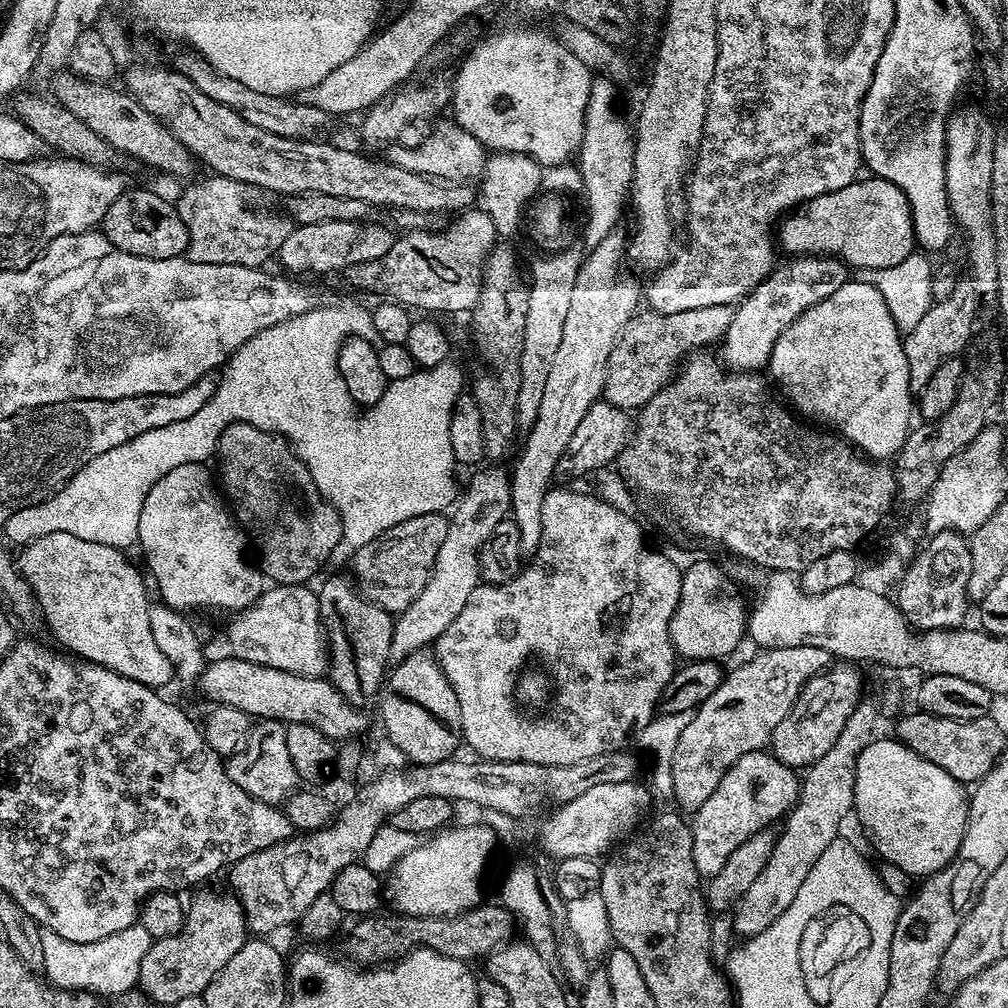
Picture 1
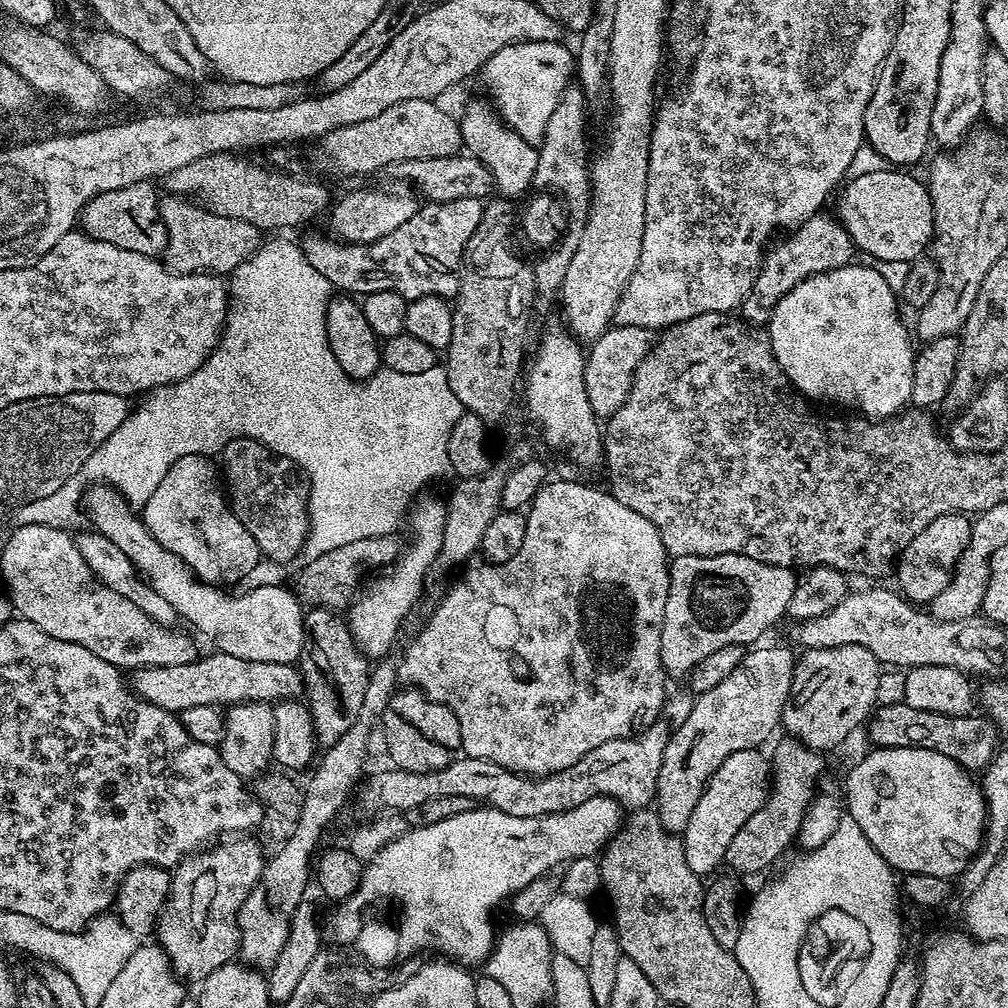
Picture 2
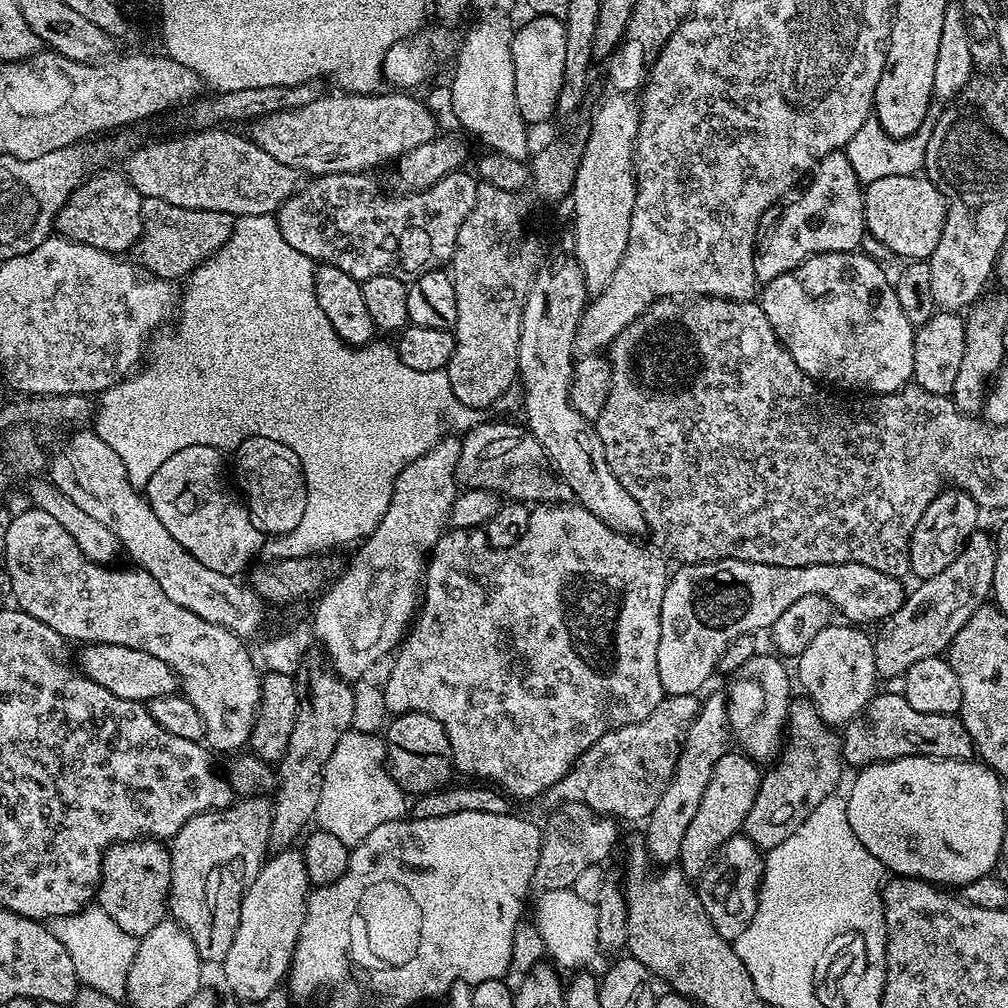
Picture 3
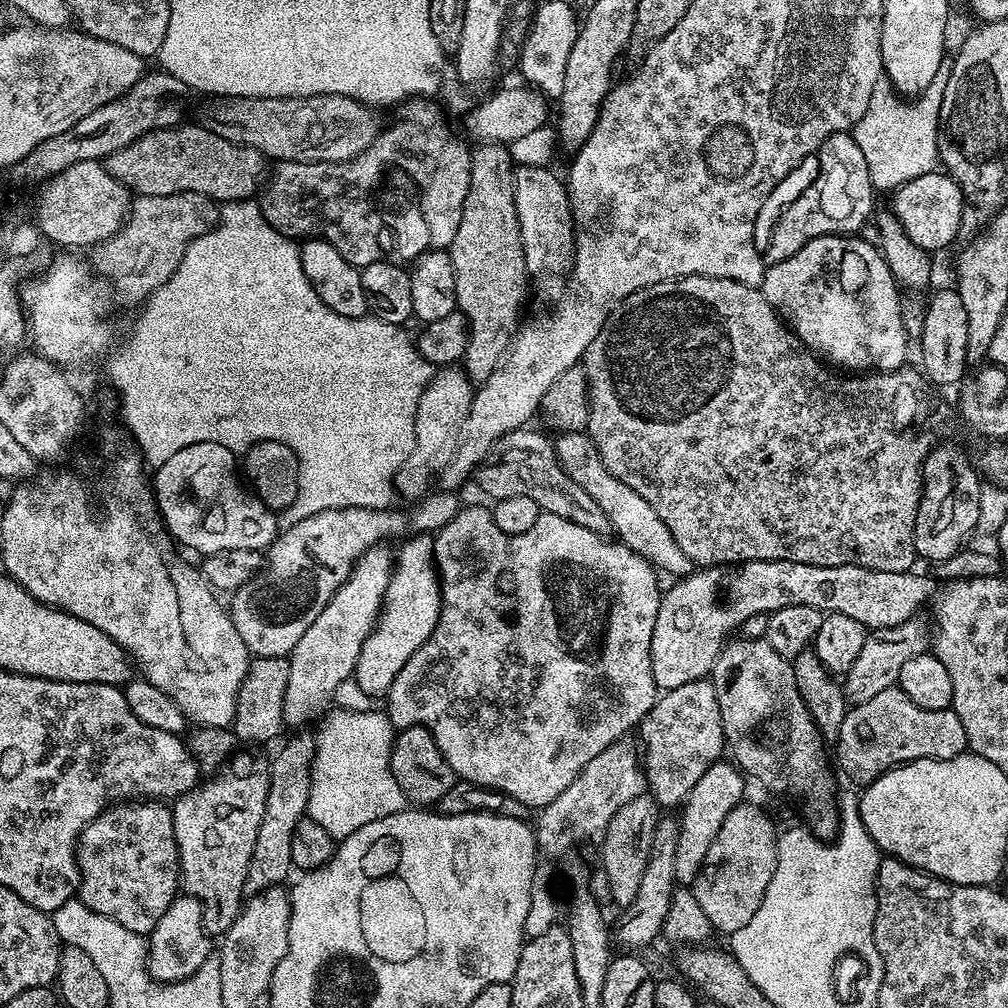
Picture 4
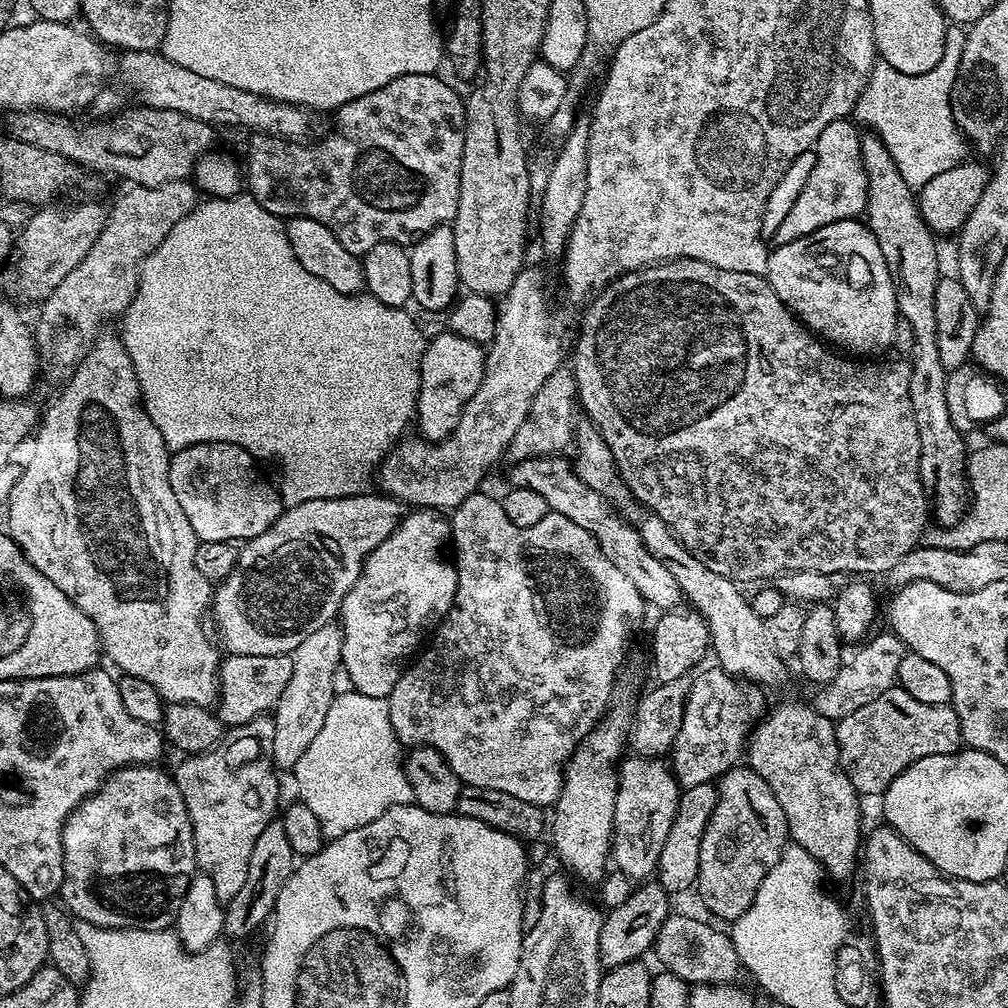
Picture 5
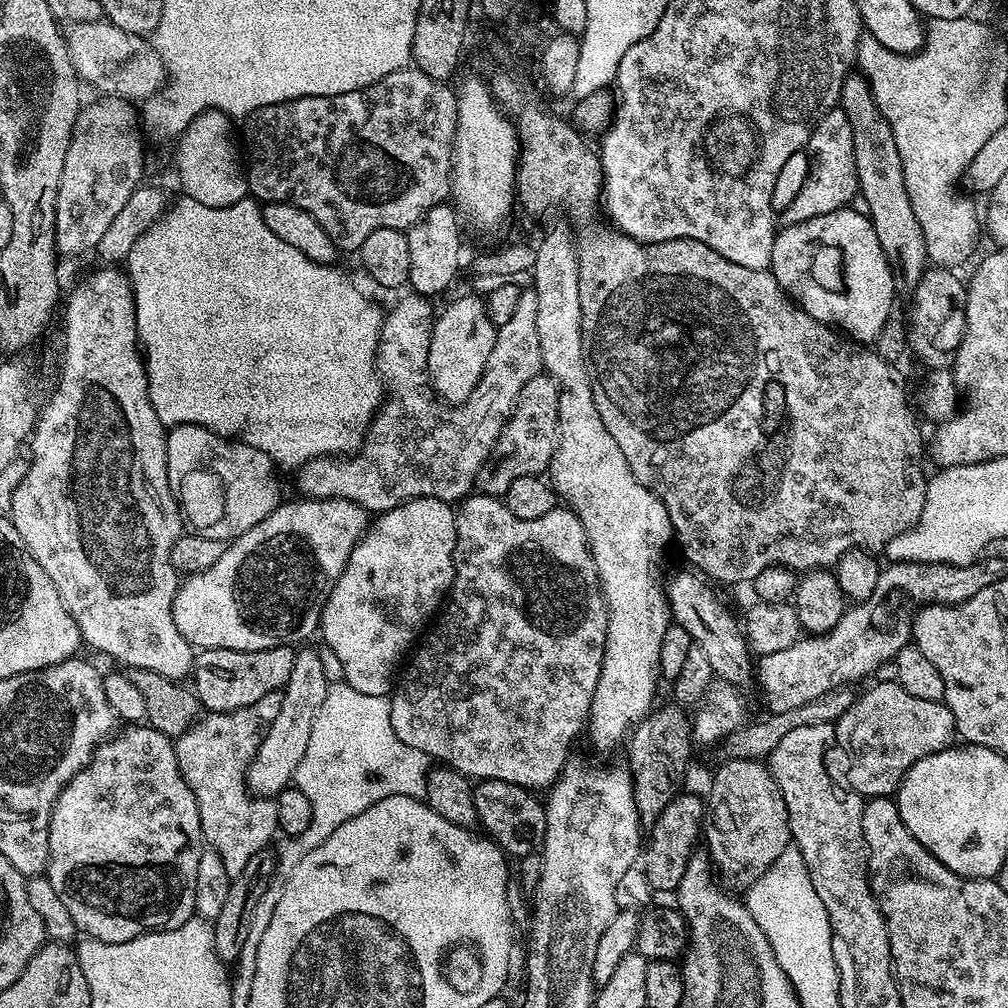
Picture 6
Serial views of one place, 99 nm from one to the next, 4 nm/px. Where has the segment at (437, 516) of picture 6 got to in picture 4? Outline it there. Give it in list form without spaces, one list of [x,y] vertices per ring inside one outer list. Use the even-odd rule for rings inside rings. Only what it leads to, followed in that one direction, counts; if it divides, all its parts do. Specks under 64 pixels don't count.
[[[412,534],[409,537],[401,546],[400,552],[398,548],[395,553],[392,577],[386,586],[380,616],[376,619],[376,626],[366,638],[366,642],[362,642],[362,650],[358,654],[354,677],[371,698],[387,697],[394,678],[398,678],[398,670],[402,670],[402,666],[406,666],[406,662],[410,662],[415,652],[428,641],[440,617],[440,573],[436,571],[436,557],[432,554],[433,537],[428,534]]]

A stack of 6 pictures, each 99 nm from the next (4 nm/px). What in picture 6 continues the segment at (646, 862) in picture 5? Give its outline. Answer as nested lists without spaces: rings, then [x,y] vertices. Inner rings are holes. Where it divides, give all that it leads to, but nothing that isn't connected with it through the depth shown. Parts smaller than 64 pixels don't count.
[[[683,707],[660,708],[648,713],[630,733],[626,767],[632,774],[634,802],[645,825],[650,826],[666,810],[668,803],[685,787],[684,775],[688,772],[688,759],[692,756],[694,741],[692,721]]]

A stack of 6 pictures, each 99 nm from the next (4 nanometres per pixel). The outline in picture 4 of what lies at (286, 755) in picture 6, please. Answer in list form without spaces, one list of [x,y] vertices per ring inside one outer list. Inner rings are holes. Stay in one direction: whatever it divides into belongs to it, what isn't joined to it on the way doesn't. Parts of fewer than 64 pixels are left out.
[[[377,546],[366,550],[358,558],[358,562],[350,570],[346,582],[326,602],[326,610],[314,618],[310,630],[298,638],[298,646],[290,653],[290,678],[286,682],[286,698],[284,699],[284,723],[289,729],[300,730],[305,727],[307,720],[312,720],[324,707],[333,703],[333,696],[338,686],[347,679],[354,676],[358,654],[362,650],[362,642],[371,634],[376,626],[376,619],[380,616],[380,608],[384,604],[386,586],[392,577],[392,566],[394,563],[393,549],[384,548],[388,546]]]

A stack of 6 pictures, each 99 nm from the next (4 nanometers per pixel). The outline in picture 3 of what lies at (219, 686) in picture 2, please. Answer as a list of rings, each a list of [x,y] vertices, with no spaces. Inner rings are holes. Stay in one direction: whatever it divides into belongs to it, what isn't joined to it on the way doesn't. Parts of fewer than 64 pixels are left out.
[[[86,644],[79,650],[81,651],[79,671],[94,682],[98,682],[98,686],[106,686],[110,694],[118,694],[118,698],[147,702],[154,698],[173,695],[177,691],[178,681],[174,669],[166,666],[162,658],[154,658],[154,654],[146,654],[146,650],[134,650],[134,646],[114,646],[113,644]]]

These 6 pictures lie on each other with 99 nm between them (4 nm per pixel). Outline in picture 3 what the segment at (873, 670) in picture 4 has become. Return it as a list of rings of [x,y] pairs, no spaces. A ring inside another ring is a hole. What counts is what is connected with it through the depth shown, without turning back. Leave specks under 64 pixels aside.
[[[977,530],[973,532],[963,550],[956,555],[954,562],[950,562],[950,566],[946,566],[946,570],[942,570],[942,574],[934,574],[929,580],[920,580],[917,583],[917,588],[913,592],[911,589],[905,595],[900,609],[883,621],[881,628],[884,629],[881,630],[880,637],[878,635],[875,637],[877,677],[903,677],[905,670],[914,666],[914,662],[918,662],[922,658],[947,653],[948,646],[958,634],[958,630],[962,630],[962,626],[966,626],[966,622],[970,622],[972,615],[979,608],[985,607],[986,601],[991,597],[993,559],[993,537],[991,535],[987,536],[983,530]]]

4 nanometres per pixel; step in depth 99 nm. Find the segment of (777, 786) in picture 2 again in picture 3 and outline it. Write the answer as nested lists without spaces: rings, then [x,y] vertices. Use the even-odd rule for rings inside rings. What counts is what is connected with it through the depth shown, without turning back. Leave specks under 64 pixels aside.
[[[793,698],[788,701],[788,723],[784,743],[772,768],[760,777],[758,794],[750,814],[746,814],[743,835],[761,850],[786,842],[823,800],[833,795],[840,784],[840,775],[846,769],[842,755],[842,736],[818,714],[812,701]]]

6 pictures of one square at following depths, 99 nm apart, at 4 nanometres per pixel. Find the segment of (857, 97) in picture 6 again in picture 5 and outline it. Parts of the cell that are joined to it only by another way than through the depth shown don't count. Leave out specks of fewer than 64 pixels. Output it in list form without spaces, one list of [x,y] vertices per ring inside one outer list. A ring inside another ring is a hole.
[[[868,130],[860,137],[862,146],[862,166],[866,170],[868,193],[863,215],[866,217],[868,229],[878,242],[878,250],[882,250],[884,266],[890,270],[892,285],[896,291],[896,311],[899,319],[914,330],[914,346],[910,353],[910,406],[914,410],[914,422],[918,422],[918,442],[920,443],[920,481],[925,493],[930,497],[930,512],[937,520],[941,529],[953,528],[964,517],[970,507],[970,489],[968,487],[969,449],[964,449],[965,433],[958,431],[950,418],[946,406],[946,382],[949,369],[942,366],[942,358],[938,358],[938,320],[934,314],[934,290],[942,279],[940,272],[940,256],[936,253],[936,240],[931,228],[922,218],[917,193],[902,178],[898,170],[898,162],[890,158],[890,150],[875,132]]]

